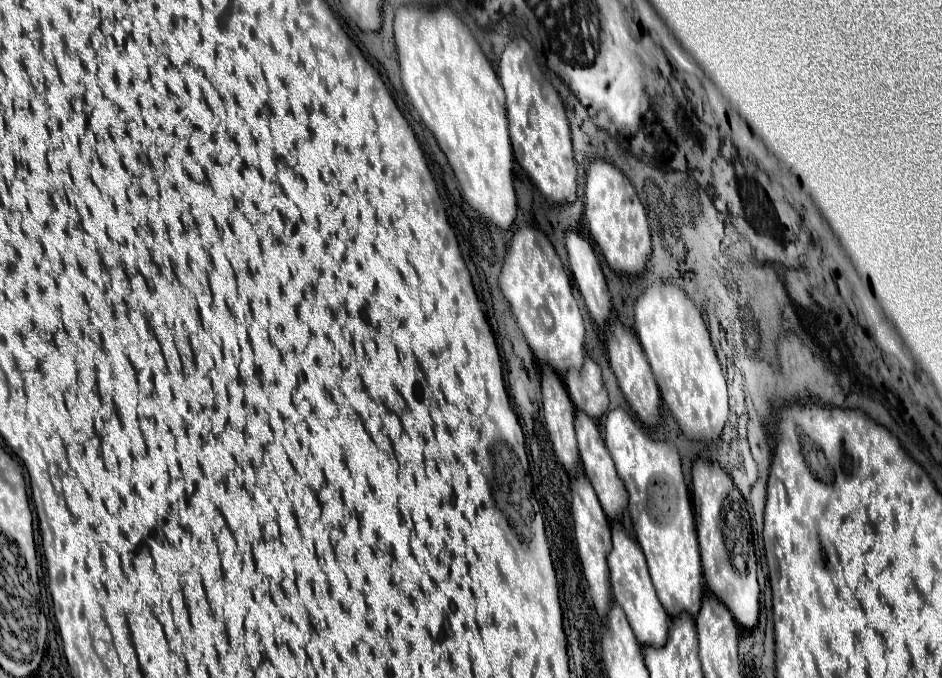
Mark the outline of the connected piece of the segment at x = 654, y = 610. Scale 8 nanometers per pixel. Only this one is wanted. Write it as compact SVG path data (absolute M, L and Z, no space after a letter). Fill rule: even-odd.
M612 521L612 549L608 553L608 567L610 567L610 581L612 581L612 593L614 599L622 605L634 633L640 645L664 645L668 637L668 623L670 617L660 605L656 591L650 581L650 573L644 561L644 553L640 553L640 545L636 539L632 539L620 521Z

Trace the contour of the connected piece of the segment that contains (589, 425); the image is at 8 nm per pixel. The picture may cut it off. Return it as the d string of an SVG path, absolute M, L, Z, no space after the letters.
M576 413L576 437L578 437L578 449L580 449L580 459L582 459L582 465L584 465L584 473L586 477L590 479L600 503L602 503L602 509L604 513L610 517L610 519L616 519L622 515L622 511L626 509L628 505L628 495L626 495L626 489L616 473L616 467L614 467L614 461L604 445L604 439L600 437L600 431L598 431L598 425L596 421L592 421L592 417L588 417L586 413Z

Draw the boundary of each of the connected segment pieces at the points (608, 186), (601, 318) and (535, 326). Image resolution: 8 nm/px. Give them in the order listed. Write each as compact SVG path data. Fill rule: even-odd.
M604 159L590 161L588 173L586 173L584 205L586 205L584 217L588 221L590 235L598 243L612 271L628 273L628 275L642 273L646 269L646 261L652 251L650 227L648 227L646 209L640 203L630 179L618 167L614 167Z
M576 229L568 231L566 249L568 249L574 281L584 297L588 313L598 325L604 325L610 315L612 303L610 303L608 285L606 285L604 273L600 269L596 251L594 251L592 243Z
M528 225L526 229L514 233L498 283L536 359L556 371L580 369L586 355L584 321L572 295L570 277L566 275L554 245L538 227Z

